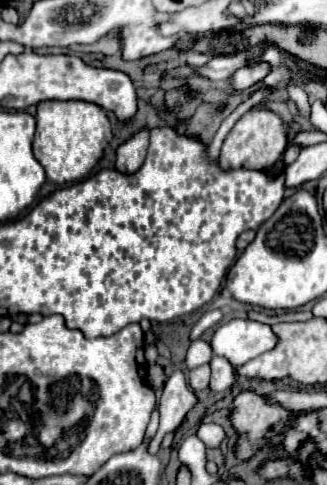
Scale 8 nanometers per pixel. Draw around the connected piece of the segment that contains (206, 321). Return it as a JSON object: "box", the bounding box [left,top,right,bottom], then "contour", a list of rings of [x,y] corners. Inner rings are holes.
{"box":[189,309,221,341],"contour":[[[221,309],[207,311],[207,313],[197,321],[197,325],[193,327],[193,331],[191,331],[191,335],[189,335],[189,339],[191,339],[191,341],[199,339],[199,337],[203,335],[203,331],[205,331],[205,329],[209,329],[211,325],[215,325],[215,323],[217,323],[217,315],[215,315],[215,313],[221,313]]]}

